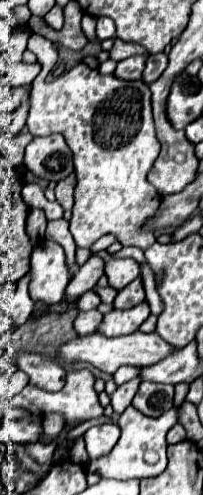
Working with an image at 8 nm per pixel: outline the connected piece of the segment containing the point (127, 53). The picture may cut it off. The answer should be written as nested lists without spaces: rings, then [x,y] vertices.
[[[114,39],[114,45],[110,49],[110,59],[114,59],[118,63],[118,61],[132,57],[132,55],[148,55],[148,51],[137,43],[126,43],[122,39]]]

